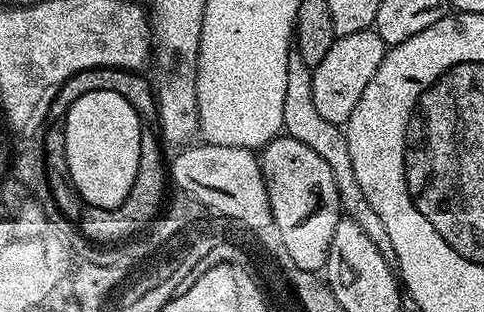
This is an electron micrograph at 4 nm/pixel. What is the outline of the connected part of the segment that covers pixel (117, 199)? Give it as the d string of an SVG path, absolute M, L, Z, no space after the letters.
M100 89L98 92L84 93L76 100L67 109L64 123L66 169L70 171L70 180L79 200L91 207L119 207L128 197L132 181L136 181L136 165L140 161L140 137L144 130L143 119L120 93Z

